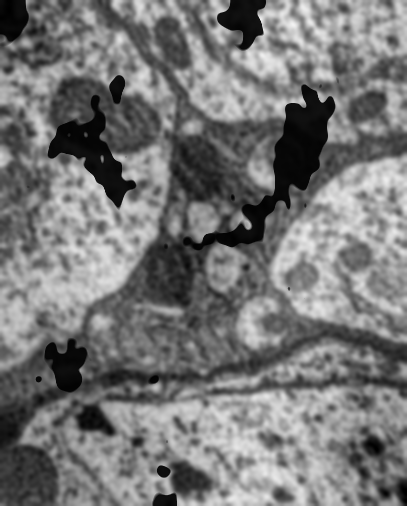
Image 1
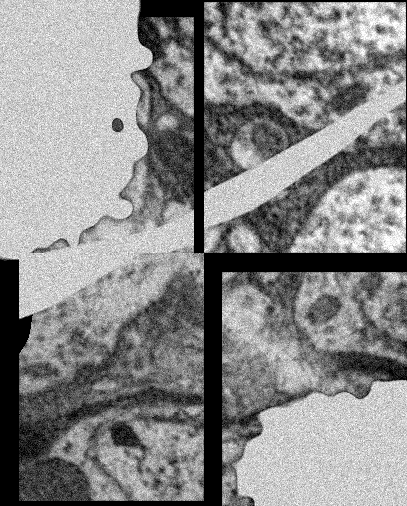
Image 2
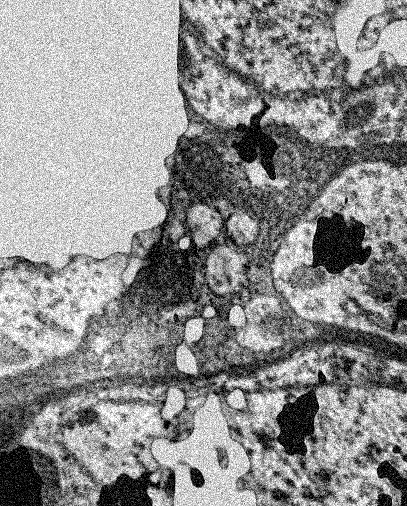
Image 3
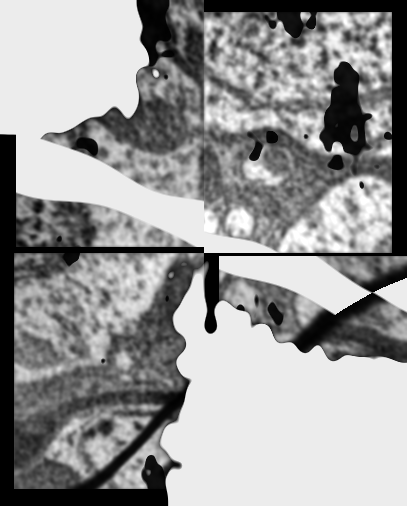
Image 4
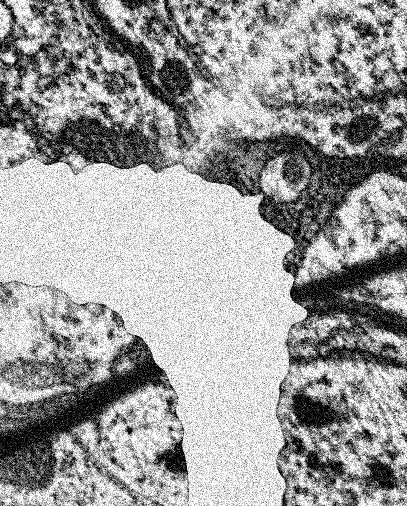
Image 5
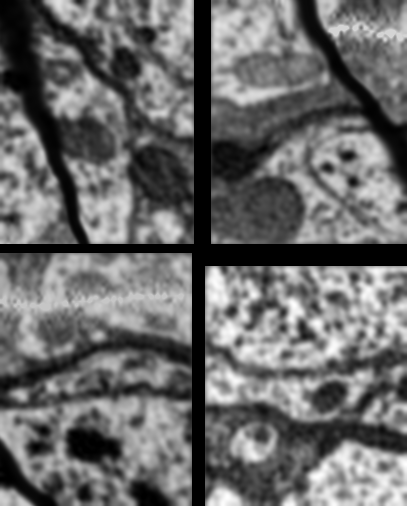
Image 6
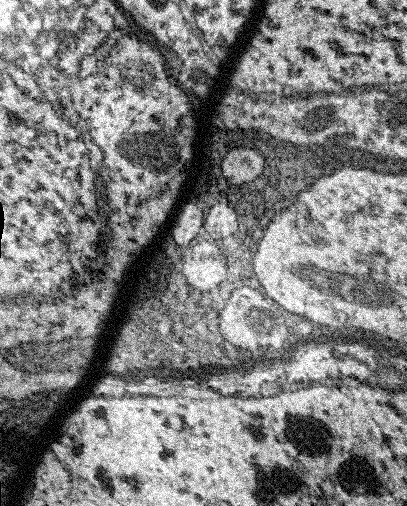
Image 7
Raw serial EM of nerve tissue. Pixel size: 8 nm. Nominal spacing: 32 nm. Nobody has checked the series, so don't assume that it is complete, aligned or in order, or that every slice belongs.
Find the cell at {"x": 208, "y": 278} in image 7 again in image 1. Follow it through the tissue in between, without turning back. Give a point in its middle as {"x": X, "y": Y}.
{"x": 226, "y": 266}

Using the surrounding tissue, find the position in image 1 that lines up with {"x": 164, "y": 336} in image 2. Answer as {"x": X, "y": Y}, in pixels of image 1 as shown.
{"x": 131, "y": 321}

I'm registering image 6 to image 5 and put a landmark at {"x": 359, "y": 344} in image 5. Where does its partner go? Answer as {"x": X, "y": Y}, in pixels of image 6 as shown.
{"x": 149, "y": 377}

